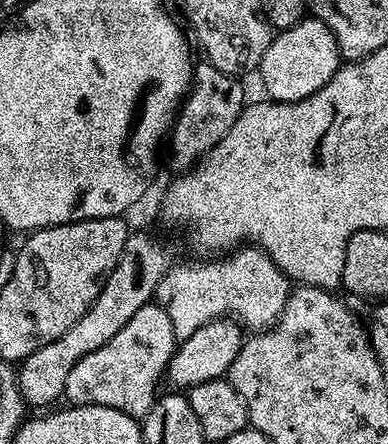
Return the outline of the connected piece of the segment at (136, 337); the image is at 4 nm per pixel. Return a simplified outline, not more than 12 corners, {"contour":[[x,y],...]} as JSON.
{"contour":[[142,306],[65,384],[73,406],[141,420],[177,339]]}

